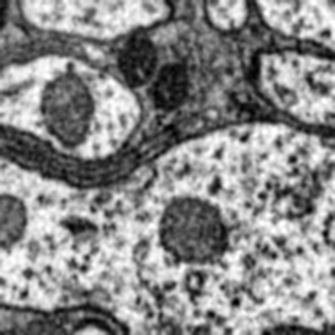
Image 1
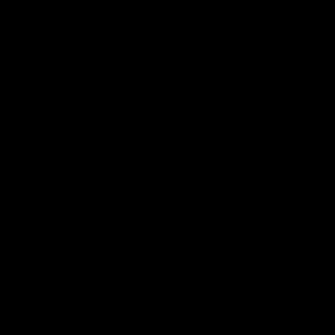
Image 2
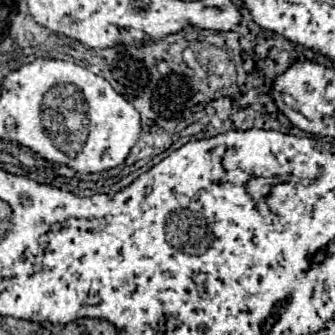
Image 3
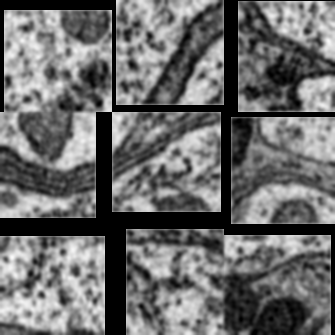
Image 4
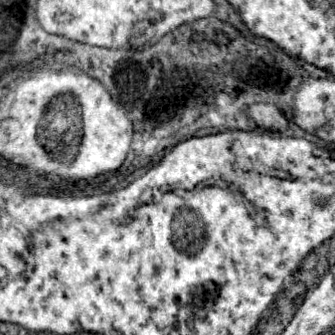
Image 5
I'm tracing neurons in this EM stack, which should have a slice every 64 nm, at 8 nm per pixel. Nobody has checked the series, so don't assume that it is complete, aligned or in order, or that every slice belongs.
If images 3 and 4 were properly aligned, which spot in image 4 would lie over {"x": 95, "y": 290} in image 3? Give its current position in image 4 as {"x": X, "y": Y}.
{"x": 88, "y": 303}

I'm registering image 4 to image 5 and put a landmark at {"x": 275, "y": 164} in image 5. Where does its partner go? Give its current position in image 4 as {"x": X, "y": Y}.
{"x": 171, "y": 272}

